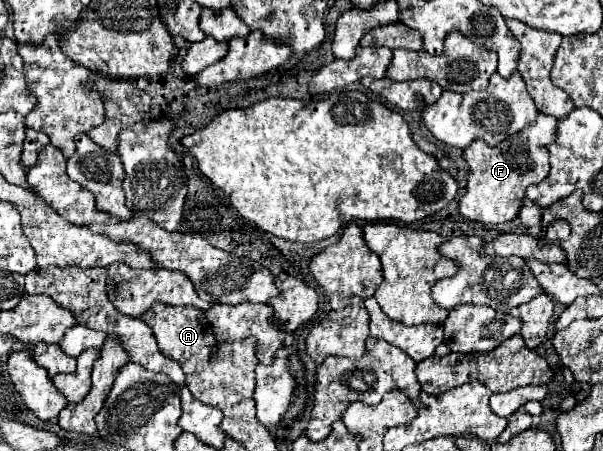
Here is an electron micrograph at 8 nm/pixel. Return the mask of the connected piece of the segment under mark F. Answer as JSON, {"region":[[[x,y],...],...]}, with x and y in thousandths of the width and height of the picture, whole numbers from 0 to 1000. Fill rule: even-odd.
{"region":[[[896,251],[892,268],[882,282],[856,295],[852,304],[833,313],[823,326],[813,326],[796,308],[783,313],[766,335],[766,353],[776,361],[776,410],[760,455],[763,477],[793,490],[799,499],[826,499],[849,490],[859,477],[872,415],[905,397],[912,379],[909,322],[919,308],[922,308],[922,259]]]}

